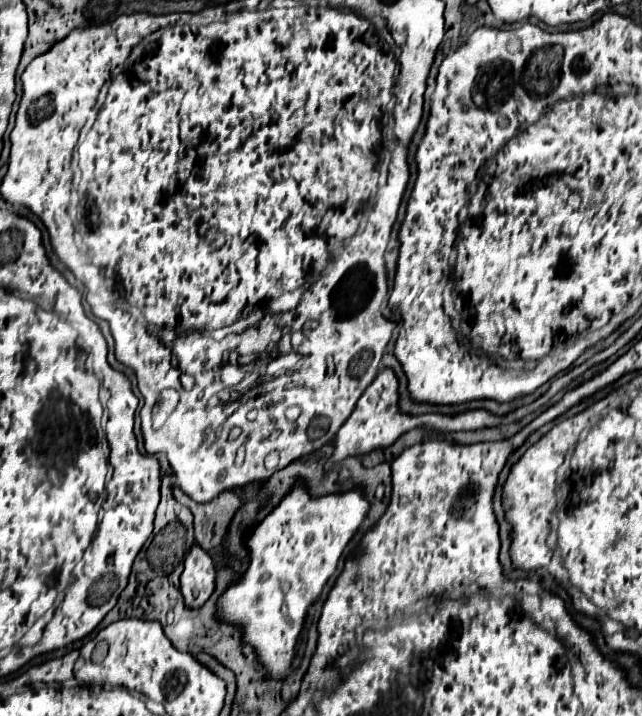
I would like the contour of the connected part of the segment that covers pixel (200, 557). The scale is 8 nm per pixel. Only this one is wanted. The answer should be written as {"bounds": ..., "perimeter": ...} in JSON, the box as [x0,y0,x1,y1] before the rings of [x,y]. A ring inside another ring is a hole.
{"bounds":[181,543,215,609],"perimeter":[[[197,543],[185,557],[185,569],[181,573],[181,593],[191,609],[201,607],[213,593],[215,565],[213,559]]]}

